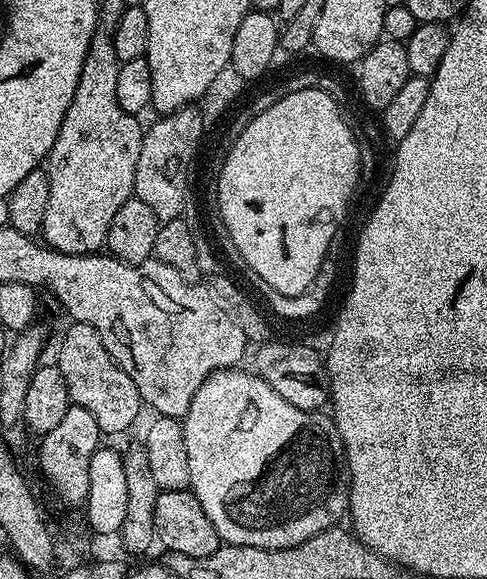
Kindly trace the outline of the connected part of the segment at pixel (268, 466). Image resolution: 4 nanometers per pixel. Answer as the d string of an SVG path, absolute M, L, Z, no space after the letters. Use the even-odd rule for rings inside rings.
M239 367L223 368L221 372L210 374L202 386L198 386L198 394L194 394L194 402L190 402L190 410L182 418L184 437L186 438L186 458L190 458L190 482L188 488L198 498L202 510L206 510L206 518L214 525L224 544L238 546L254 546L255 548L289 548L306 542L306 538L314 538L327 528L337 527L340 519L345 519L348 511L348 470L344 463L344 447L336 432L336 425L331 415L323 411L307 412L298 410L298 406L290 406L278 390L271 388L255 371L240 372Z

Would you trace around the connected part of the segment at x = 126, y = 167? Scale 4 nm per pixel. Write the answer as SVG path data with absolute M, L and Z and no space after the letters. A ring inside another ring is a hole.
M97 31L92 38L92 45L86 54L86 62L82 62L82 78L78 78L78 90L74 90L74 98L70 102L70 110L66 110L66 118L62 118L62 126L58 130L58 138L54 142L54 146L48 151L46 161L46 171L49 178L49 206L46 208L44 227L42 229L43 243L51 248L53 252L61 252L67 256L91 256L99 253L105 247L108 241L108 231L110 230L110 222L114 222L114 214L118 214L118 210L126 203L133 199L134 196L134 174L138 166L138 154L142 154L142 142L144 141L145 129L140 128L140 120L135 116L126 114L126 110L122 110L122 106L118 106L118 94L115 88L118 86L118 70L120 69L121 60L118 54L114 54L114 46L112 45L112 37L107 31Z

